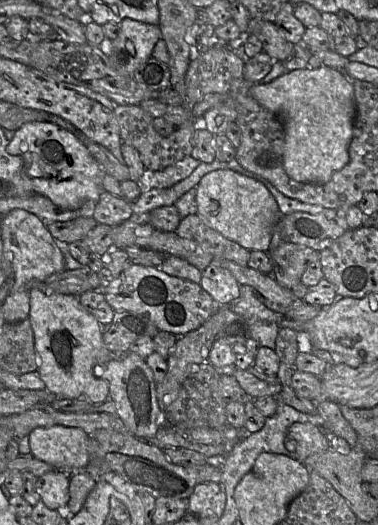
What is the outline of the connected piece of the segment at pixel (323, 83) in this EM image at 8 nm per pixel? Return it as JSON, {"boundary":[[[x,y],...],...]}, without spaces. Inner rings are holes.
{"boundary":[[[325,65],[317,69],[286,71],[271,83],[251,85],[248,95],[282,119],[285,128],[284,169],[292,179],[302,183],[326,184],[349,163],[356,102],[353,81],[346,73]]]}

